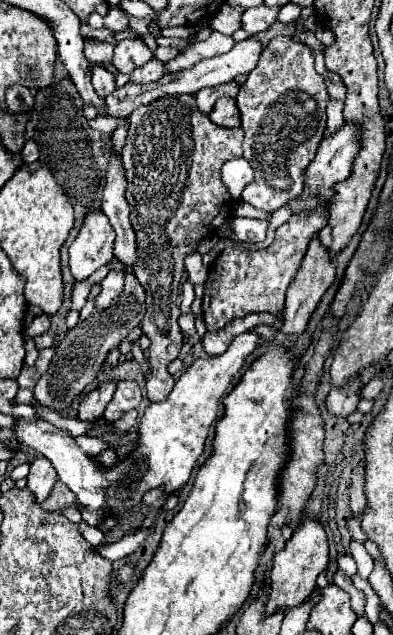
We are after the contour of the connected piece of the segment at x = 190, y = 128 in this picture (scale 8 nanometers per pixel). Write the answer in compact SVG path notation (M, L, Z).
M164 97L152 105L144 105L130 117L130 129L126 145L122 151L122 163L126 169L126 201L130 205L130 221L136 229L140 261L136 261L134 275L146 291L146 315L142 321L142 331L150 339L150 359L146 373L146 391L152 403L164 401L172 387L174 377L168 373L168 363L178 359L184 345L182 331L178 325L178 287L184 275L184 255L196 249L196 243L204 239L210 231L219 228L224 222L212 222L214 215L225 216L225 221L234 215L238 205L236 199L228 195L226 185L220 179L220 169L226 161L242 155L242 129L220 129L208 117L200 115L194 97Z

